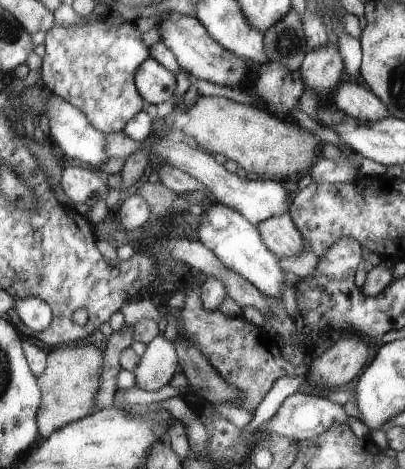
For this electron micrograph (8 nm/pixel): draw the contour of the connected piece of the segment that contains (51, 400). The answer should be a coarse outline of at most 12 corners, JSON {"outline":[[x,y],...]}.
{"outline":[[48,351],[42,438],[97,410],[104,351]]}

